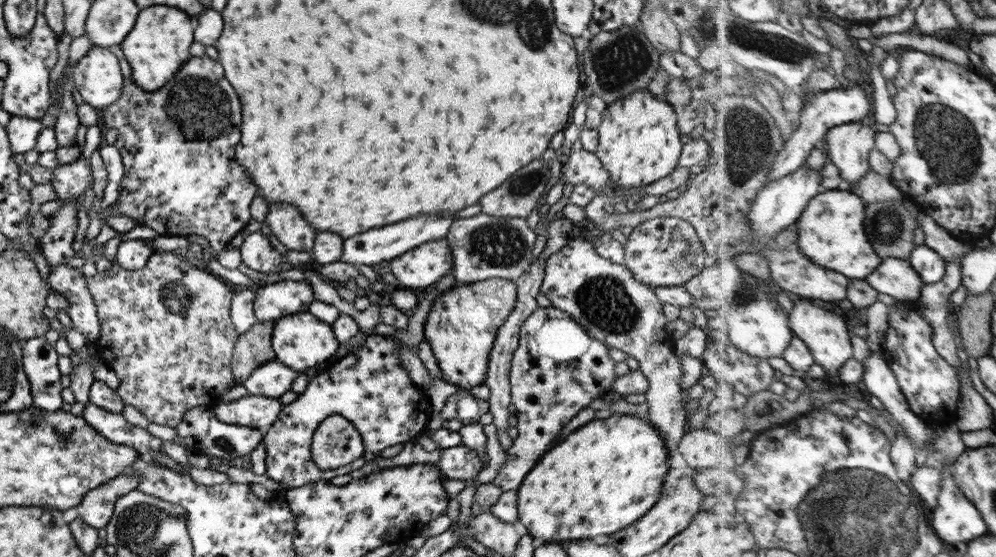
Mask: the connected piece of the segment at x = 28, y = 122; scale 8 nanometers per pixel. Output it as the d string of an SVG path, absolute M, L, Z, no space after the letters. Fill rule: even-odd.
M11 116L5 129L11 144L13 154L24 154L35 148L38 135L43 129L41 120Z

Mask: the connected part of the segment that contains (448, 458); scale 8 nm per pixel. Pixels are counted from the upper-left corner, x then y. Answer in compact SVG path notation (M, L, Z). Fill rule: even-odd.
M464 445L442 449L439 470L452 480L471 480L477 478L483 469L479 454Z

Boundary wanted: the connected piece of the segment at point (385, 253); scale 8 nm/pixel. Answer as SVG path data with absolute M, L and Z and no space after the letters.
M418 216L418 218L410 218L406 222L396 222L390 226L382 226L382 228L374 228L374 230L356 234L352 238L346 238L343 242L340 262L354 266L372 267L372 265L380 264L384 260L391 261L422 243L446 238L454 218L455 216Z

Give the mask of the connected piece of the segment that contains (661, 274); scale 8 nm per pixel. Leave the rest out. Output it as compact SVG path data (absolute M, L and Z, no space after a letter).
M658 217L634 227L625 245L623 264L634 280L656 289L685 285L708 266L706 258L704 247L689 222L681 218Z

